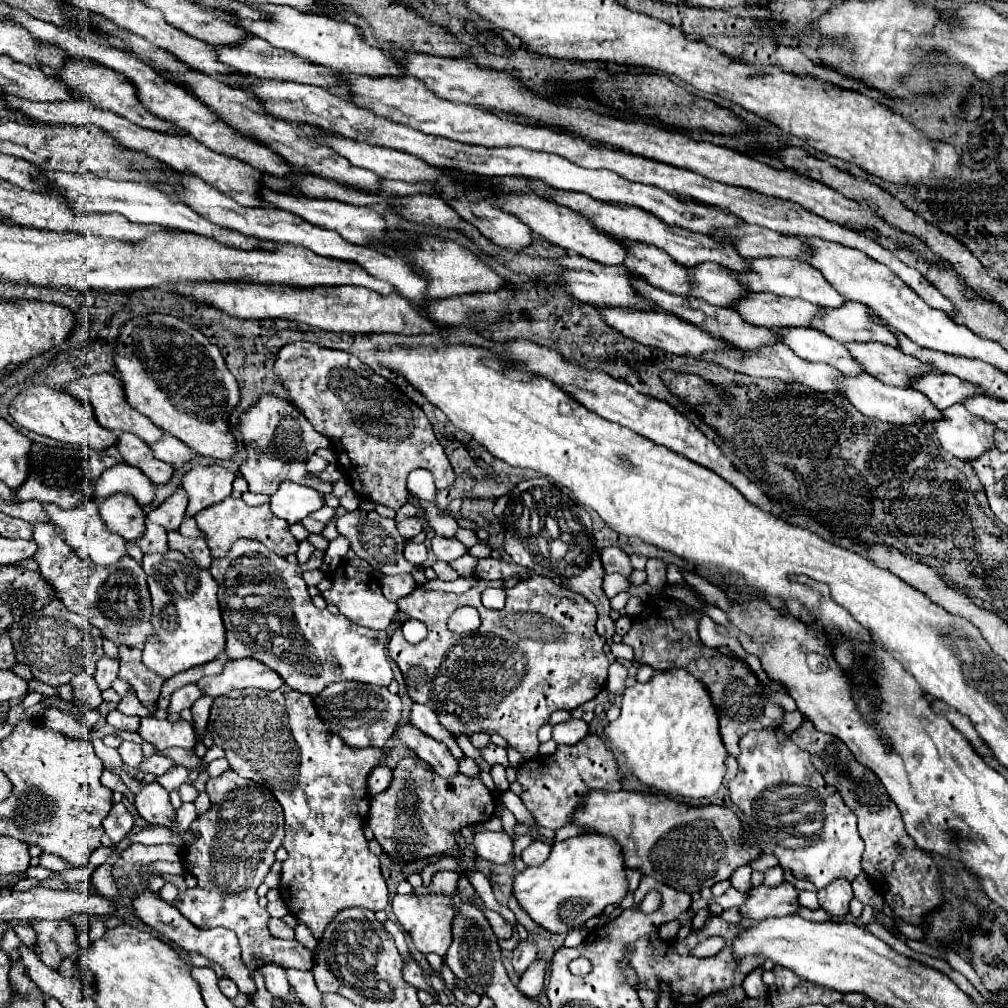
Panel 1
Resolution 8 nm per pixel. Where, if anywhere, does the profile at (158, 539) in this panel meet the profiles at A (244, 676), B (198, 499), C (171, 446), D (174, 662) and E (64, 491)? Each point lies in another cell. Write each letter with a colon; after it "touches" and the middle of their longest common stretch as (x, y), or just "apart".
A: apart
B: apart
C: apart
D: touches (157, 551)
E: apart

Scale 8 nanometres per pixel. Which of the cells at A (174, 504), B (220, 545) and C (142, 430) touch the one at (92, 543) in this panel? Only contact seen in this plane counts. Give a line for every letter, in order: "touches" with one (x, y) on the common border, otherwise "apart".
A: apart
B: apart
C: apart

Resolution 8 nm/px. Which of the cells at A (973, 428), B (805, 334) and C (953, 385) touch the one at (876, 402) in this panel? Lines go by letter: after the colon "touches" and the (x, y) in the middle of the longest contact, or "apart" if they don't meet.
A: touches (939, 419)
B: touches (856, 376)
C: touches (927, 397)

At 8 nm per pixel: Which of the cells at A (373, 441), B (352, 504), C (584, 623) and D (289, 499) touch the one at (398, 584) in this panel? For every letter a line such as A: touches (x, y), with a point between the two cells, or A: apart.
A: apart
B: apart
C: touches (406, 595)
D: apart

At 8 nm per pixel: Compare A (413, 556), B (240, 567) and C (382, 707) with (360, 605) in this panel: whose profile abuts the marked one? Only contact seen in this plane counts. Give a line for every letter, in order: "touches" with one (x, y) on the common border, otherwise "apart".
A: apart
B: touches (358, 623)
C: apart

